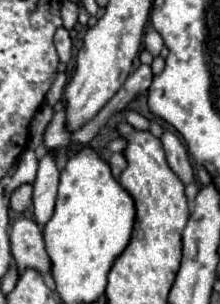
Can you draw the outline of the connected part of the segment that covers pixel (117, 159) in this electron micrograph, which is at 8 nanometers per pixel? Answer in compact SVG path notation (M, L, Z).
M119 152L119 154L113 154L107 164L111 166L111 174L113 174L115 178L119 178L119 174L121 174L121 172L125 170L125 166L127 166L127 160L125 160L125 156Z

